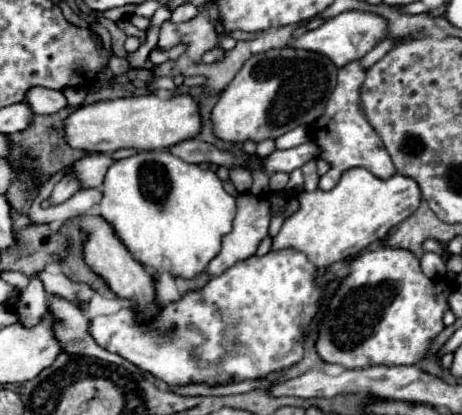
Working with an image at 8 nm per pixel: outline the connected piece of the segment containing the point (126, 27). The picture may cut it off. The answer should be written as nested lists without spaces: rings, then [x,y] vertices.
[[[127,19],[119,20],[117,25],[125,32],[127,36],[135,36],[141,43],[146,41],[146,31],[138,29],[132,23],[129,23]]]

